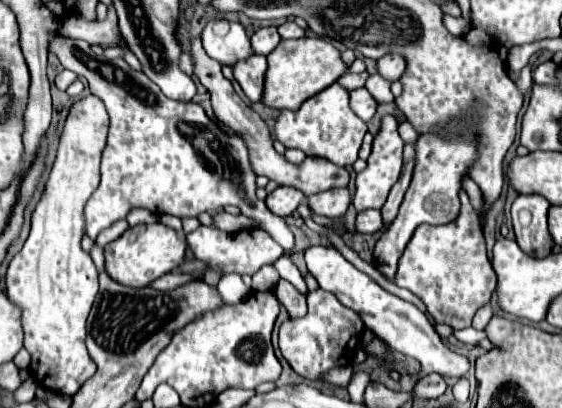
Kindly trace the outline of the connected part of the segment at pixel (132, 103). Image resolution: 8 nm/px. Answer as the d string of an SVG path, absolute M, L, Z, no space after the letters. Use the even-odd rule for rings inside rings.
M57 32L51 34L49 50L57 54L63 68L87 78L91 94L99 96L109 112L109 138L101 154L101 184L85 206L85 232L91 240L95 240L103 228L125 218L131 208L147 208L153 214L173 214L173 216L183 218L183 216L197 216L199 212L207 212L207 210L217 212L217 210L223 210L225 206L237 206L243 216L255 220L257 228L269 232L283 250L287 252L293 250L295 238L289 226L285 224L285 220L269 212L265 202L257 200L255 196L255 174L249 164L247 146L243 144L239 136L227 134L225 130L221 130L215 122L207 118L207 114L203 112L199 104L177 102L177 100L169 100L167 96L163 96L157 84L153 84L143 72L133 70L123 58L117 58L115 62L107 62L105 58L97 58L97 54L91 50L87 42L61 38ZM187 126L193 128L195 132L209 132L211 140L219 142L221 150L219 152L211 150L213 156L205 156L205 152L197 150L197 146L193 144L195 132L187 130Z

